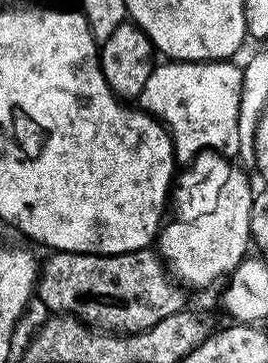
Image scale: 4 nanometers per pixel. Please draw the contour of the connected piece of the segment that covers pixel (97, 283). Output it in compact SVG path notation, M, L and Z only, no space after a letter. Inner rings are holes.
M154 247L112 256L56 251L48 256L37 272L37 299L45 304L48 313L76 316L101 332L130 334L143 332L157 326L161 318L184 311L188 293L173 282Z

